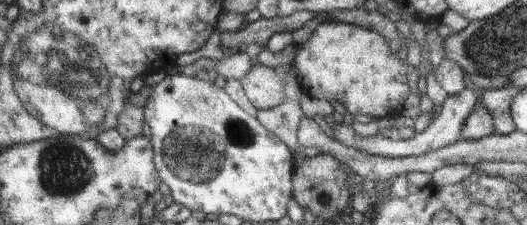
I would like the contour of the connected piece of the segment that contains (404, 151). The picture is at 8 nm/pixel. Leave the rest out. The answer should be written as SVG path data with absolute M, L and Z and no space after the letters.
M464 87L464 89L456 94L448 95L433 113L433 117L428 126L424 128L423 131L417 132L408 139L400 139L393 136L383 137L379 133L372 136L361 137L354 133L350 125L342 122L338 124L335 123L335 127L332 128L333 138L348 147L354 147L368 154L390 158L418 156L430 150L438 150L461 138L460 129L462 128L462 123L466 116L470 114L470 110L474 110L474 104L479 101L478 93L480 94L480 91L474 92Z

